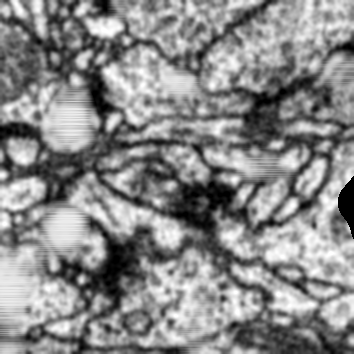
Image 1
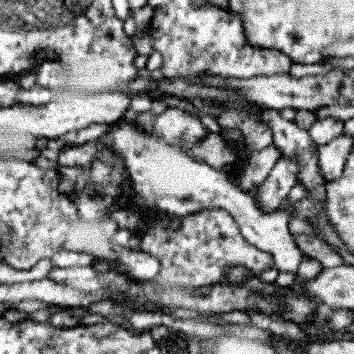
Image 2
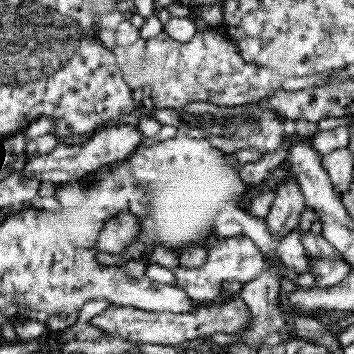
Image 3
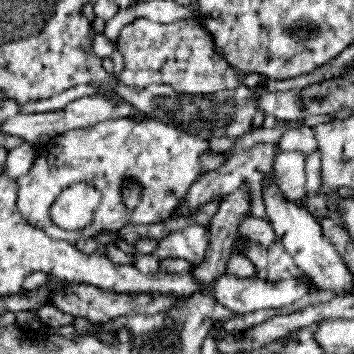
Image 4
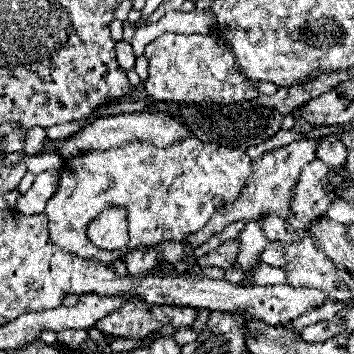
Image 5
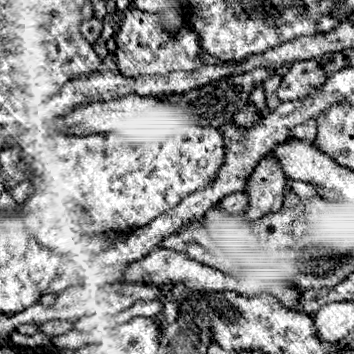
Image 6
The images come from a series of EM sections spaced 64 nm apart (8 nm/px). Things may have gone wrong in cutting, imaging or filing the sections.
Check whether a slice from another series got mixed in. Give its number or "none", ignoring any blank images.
none

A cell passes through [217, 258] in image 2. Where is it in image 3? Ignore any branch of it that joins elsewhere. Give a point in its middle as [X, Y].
[233, 259]

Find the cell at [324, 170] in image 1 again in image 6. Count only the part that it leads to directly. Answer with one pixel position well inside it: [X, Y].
[266, 188]

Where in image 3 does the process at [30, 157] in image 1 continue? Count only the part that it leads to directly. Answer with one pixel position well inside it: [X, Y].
[41, 127]

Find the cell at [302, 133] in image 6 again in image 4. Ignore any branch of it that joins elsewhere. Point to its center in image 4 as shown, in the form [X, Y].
[302, 139]

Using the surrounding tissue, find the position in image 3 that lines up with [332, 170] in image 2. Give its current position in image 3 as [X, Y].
[341, 177]

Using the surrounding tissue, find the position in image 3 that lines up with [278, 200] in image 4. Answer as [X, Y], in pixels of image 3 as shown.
[322, 203]

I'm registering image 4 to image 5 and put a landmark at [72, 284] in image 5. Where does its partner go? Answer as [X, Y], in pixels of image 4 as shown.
[35, 264]

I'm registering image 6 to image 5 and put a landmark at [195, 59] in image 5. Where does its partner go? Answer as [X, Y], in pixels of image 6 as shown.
[163, 39]

